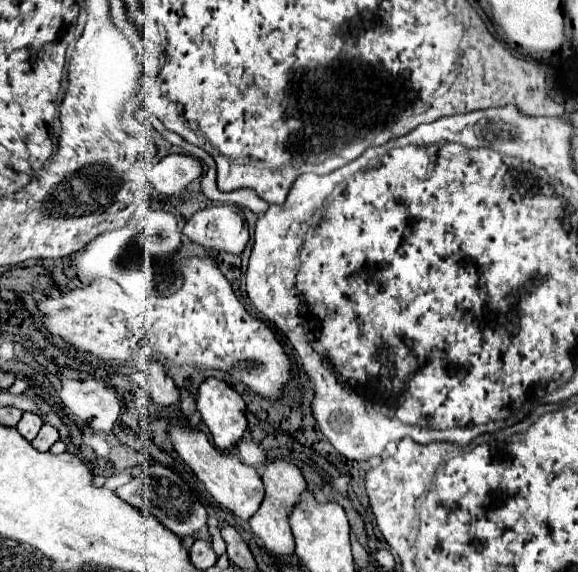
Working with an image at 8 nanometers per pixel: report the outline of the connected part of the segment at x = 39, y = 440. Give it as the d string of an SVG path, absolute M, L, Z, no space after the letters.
M43 423L39 435L31 441L39 451L49 451L49 447L59 439L59 433L55 427L51 427L49 423Z

